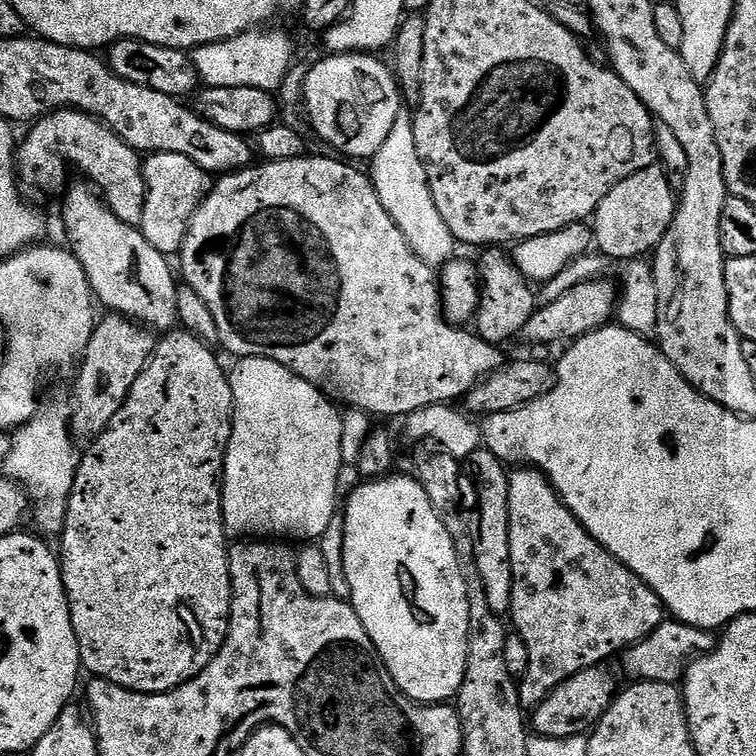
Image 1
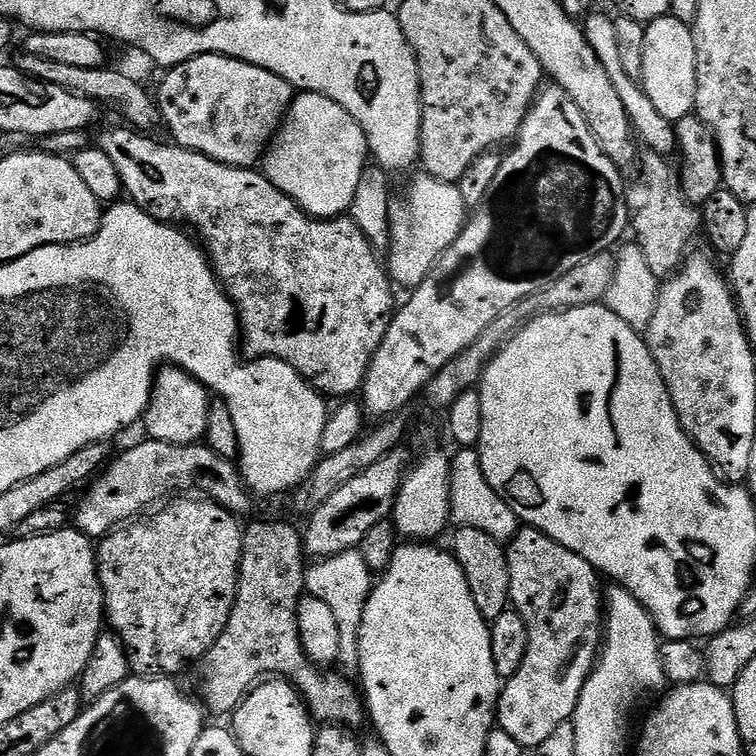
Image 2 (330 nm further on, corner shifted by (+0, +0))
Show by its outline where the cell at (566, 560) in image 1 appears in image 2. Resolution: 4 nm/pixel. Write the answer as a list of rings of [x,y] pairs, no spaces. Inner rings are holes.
[[[521,527],[520,531],[512,537],[506,551],[508,553],[508,565],[510,566],[510,594],[512,595],[510,604],[515,611],[519,612],[522,622],[526,622],[528,645],[526,646],[526,658],[522,658],[522,666],[518,666],[518,674],[514,674],[510,679],[503,681],[500,690],[500,700],[496,704],[496,718],[498,727],[506,730],[506,734],[510,734],[510,738],[514,738],[514,742],[518,742],[526,750],[536,750],[539,749],[542,742],[546,742],[546,738],[550,738],[550,734],[554,734],[554,730],[558,730],[558,726],[569,723],[573,714],[576,713],[578,698],[582,694],[582,686],[586,686],[588,675],[592,673],[592,669],[595,668],[596,661],[600,655],[606,604],[602,599],[602,588],[600,592],[601,577],[596,569],[590,566],[590,562],[586,562],[586,558],[574,554],[574,550],[566,550],[566,546],[554,542],[554,538],[542,534],[536,528]]]

